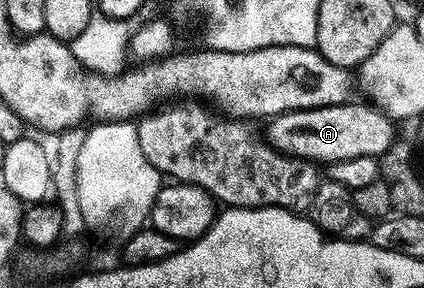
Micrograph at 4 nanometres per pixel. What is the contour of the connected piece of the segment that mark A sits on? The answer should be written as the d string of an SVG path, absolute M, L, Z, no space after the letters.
M352 103L294 110L273 116L267 121L267 143L285 156L297 156L324 166L363 156L379 158L394 141L393 121L371 103Z

